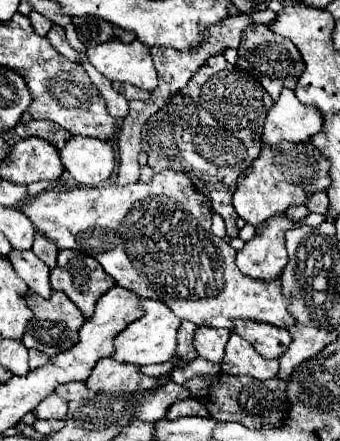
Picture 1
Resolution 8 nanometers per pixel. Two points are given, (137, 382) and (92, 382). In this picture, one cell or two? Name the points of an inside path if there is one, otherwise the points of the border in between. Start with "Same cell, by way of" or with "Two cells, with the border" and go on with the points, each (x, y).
Same cell, by way of (115, 387)

